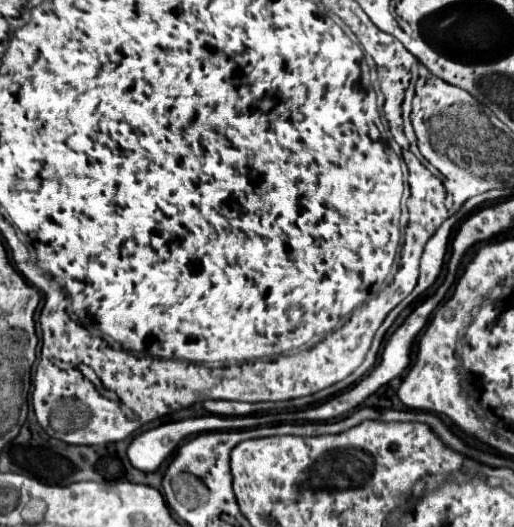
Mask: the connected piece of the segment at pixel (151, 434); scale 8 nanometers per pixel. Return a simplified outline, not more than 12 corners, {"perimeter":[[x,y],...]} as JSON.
{"perimeter":[[213,414],[168,422],[138,434],[128,458],[156,472],[184,438],[240,430]]}

